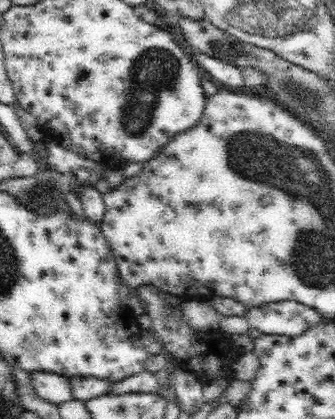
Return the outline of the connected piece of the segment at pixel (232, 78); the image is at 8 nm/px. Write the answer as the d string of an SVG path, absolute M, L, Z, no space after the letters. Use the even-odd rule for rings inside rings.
M205 53L191 54L198 67L207 71L219 85L231 87L231 89L244 89L242 68L236 65L221 61Z

